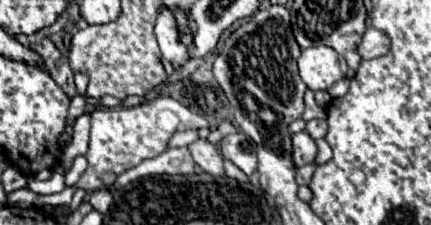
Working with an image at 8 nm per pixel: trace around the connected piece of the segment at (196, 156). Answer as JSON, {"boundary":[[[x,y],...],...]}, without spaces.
{"boundary":[[[199,138],[197,142],[193,142],[189,146],[193,160],[201,166],[203,172],[213,174],[213,176],[225,176],[225,168],[223,168],[223,158],[217,152],[217,148],[213,144],[209,144],[207,140]]]}

